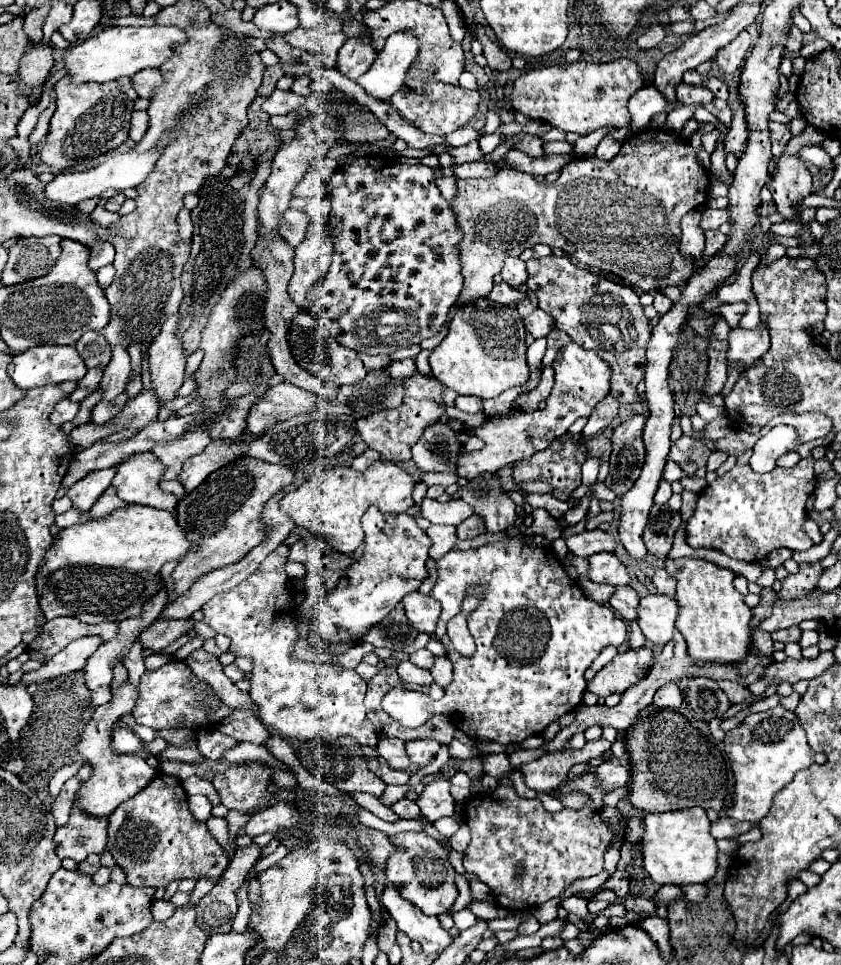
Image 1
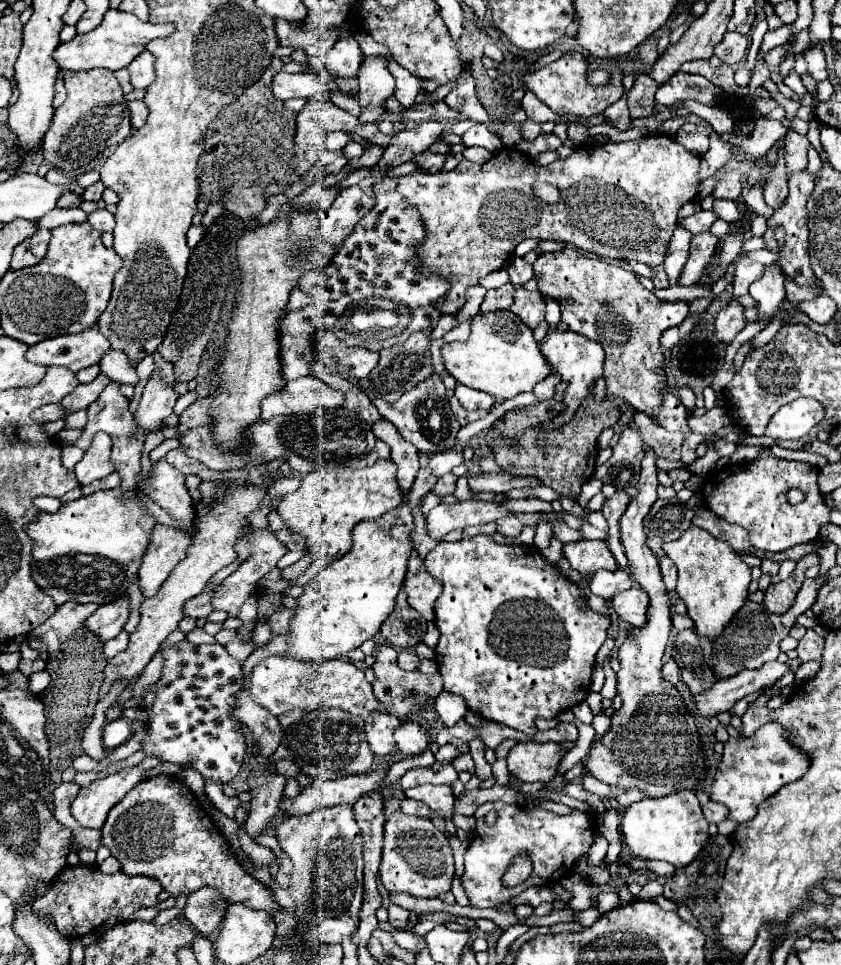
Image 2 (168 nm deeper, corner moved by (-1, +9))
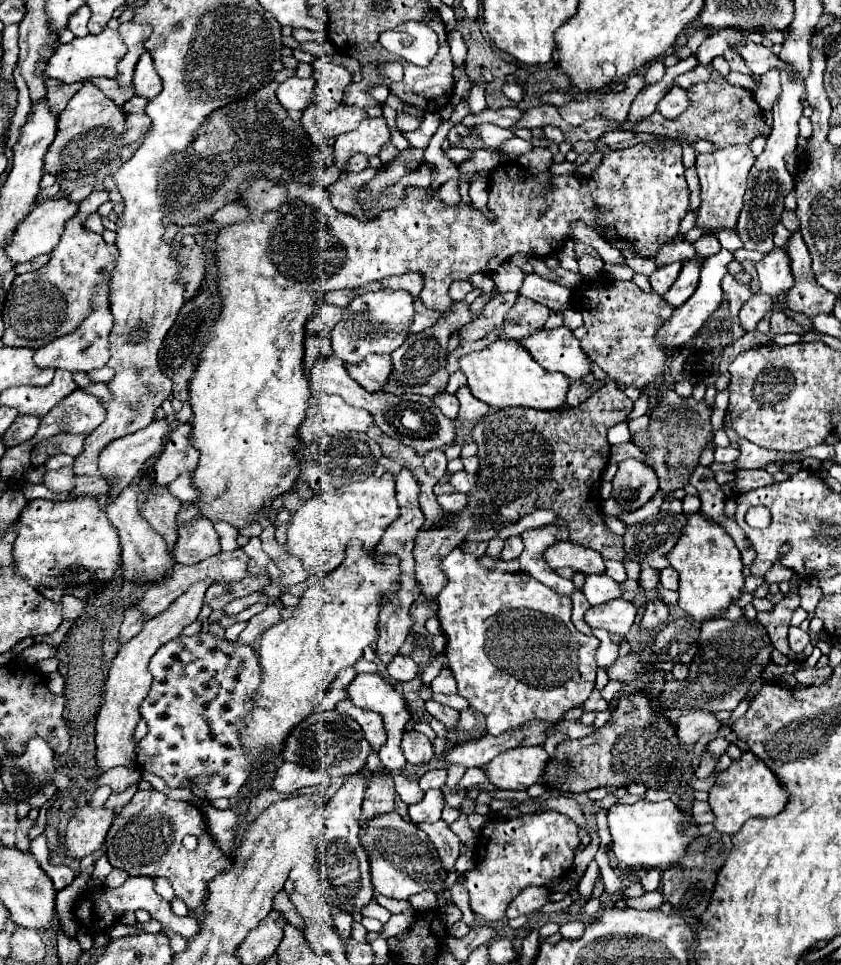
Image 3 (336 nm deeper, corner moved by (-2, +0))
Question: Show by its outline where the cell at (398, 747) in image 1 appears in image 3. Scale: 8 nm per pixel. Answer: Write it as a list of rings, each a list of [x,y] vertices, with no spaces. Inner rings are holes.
[[[341,700],[337,704],[337,712],[339,714],[347,714],[349,718],[353,718],[363,728],[365,738],[371,744],[371,748],[375,752],[379,752],[379,748],[387,740],[387,732],[385,732],[385,726],[383,726],[383,718],[379,718],[379,714],[369,712],[369,710],[359,710],[357,706],[351,706],[351,702],[347,702],[347,700]]]

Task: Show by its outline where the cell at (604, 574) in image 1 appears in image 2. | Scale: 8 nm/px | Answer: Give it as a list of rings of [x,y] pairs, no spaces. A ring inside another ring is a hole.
[[[572,541],[570,545],[562,547],[562,553],[570,567],[584,575],[592,575],[598,569],[618,569],[604,541]]]

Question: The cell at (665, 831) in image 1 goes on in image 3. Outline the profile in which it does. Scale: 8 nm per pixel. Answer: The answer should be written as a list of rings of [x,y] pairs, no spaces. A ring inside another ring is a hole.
[[[673,800],[663,802],[637,802],[637,804],[615,804],[607,810],[607,820],[613,836],[615,858],[633,868],[669,868],[679,864],[689,844],[699,836],[699,826],[693,822],[689,812],[683,812]]]

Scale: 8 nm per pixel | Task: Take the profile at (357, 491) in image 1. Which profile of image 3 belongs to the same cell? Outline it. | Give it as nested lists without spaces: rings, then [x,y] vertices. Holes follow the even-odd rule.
[[[369,476],[363,482],[351,482],[335,488],[327,484],[321,494],[315,494],[297,508],[287,528],[287,552],[297,556],[309,574],[327,576],[345,558],[345,546],[351,538],[359,538],[367,550],[373,550],[381,540],[385,528],[399,516],[395,500],[395,476]]]

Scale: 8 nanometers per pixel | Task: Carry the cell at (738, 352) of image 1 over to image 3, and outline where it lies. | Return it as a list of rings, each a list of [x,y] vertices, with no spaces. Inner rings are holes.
[[[773,248],[761,262],[757,262],[759,292],[777,300],[781,292],[789,292],[793,286],[793,274],[783,248]]]

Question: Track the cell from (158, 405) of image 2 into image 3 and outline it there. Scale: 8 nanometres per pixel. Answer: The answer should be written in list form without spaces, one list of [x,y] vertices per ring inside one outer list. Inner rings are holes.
[[[161,418],[161,420],[153,420],[147,428],[139,430],[139,432],[135,432],[131,436],[123,436],[123,438],[111,442],[109,446],[105,446],[103,454],[99,456],[99,468],[103,470],[103,478],[109,480],[109,484],[113,486],[109,490],[109,498],[111,498],[111,494],[115,494],[115,490],[123,490],[123,486],[129,486],[131,480],[141,472],[143,464],[151,456],[155,456],[155,454],[161,452],[163,444],[165,444],[165,440],[169,436],[169,432],[171,432],[171,422],[167,418]]]

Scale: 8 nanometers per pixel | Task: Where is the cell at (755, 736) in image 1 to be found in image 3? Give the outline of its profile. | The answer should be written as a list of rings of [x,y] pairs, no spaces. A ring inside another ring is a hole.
[[[743,752],[739,760],[733,760],[731,766],[719,774],[715,786],[709,792],[709,806],[715,818],[715,830],[723,834],[737,834],[741,826],[753,816],[777,816],[787,804],[787,788],[779,784],[779,778],[761,762],[755,754]]]

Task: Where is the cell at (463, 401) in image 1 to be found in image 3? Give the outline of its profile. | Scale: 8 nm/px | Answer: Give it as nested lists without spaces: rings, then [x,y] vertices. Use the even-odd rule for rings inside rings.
[[[461,386],[457,390],[457,398],[459,398],[459,418],[461,420],[471,420],[471,422],[477,422],[479,418],[485,418],[487,412],[489,412],[489,406],[481,400],[477,400],[469,390],[467,386]]]

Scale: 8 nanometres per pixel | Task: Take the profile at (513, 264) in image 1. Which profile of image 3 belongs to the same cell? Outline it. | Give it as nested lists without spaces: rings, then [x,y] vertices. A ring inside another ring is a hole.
[[[537,274],[525,276],[519,294],[547,306],[553,312],[563,312],[565,308],[571,306],[571,288],[553,284],[545,278],[539,278]]]

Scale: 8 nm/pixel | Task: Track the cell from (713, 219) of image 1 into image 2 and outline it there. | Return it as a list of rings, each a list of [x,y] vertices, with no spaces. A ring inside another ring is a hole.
[[[698,211],[692,217],[686,217],[684,223],[682,223],[682,227],[686,231],[690,231],[692,235],[698,235],[702,231],[708,231],[714,221],[716,221],[716,215],[712,211]]]

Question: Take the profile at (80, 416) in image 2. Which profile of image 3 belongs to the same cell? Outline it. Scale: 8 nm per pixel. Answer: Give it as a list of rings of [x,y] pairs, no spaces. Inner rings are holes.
[[[55,434],[43,442],[39,442],[31,452],[31,464],[45,464],[45,460],[53,454],[71,454],[77,456],[85,446],[83,434]]]

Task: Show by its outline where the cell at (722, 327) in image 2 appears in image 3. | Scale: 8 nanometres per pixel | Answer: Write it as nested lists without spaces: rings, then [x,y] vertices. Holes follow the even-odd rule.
[[[751,296],[745,304],[743,304],[743,308],[741,308],[741,312],[739,312],[739,320],[741,320],[741,328],[745,330],[745,332],[751,332],[751,330],[755,330],[755,326],[757,326],[757,322],[771,310],[771,298],[759,298],[759,296]]]

